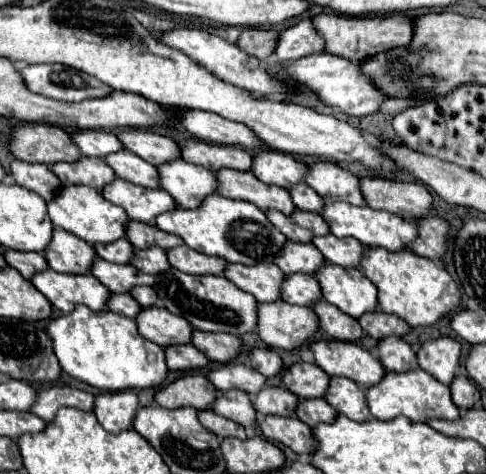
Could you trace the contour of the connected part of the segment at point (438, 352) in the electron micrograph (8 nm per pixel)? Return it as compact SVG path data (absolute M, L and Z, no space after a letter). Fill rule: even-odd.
M440 337L426 341L418 351L418 363L420 367L434 375L444 385L450 385L462 365L462 347L456 339Z

